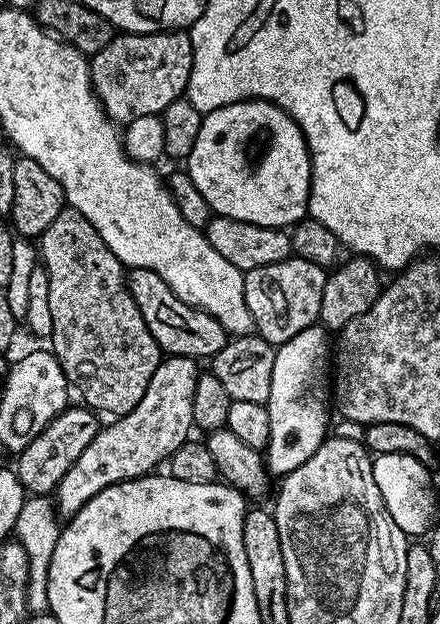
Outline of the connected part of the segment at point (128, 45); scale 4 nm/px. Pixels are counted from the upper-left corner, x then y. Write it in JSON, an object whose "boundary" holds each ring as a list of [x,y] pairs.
{"boundary":[[[186,30],[118,34],[104,50],[89,57],[90,81],[102,109],[115,124],[125,126],[136,118],[157,116],[172,102],[183,99],[193,57]]]}

